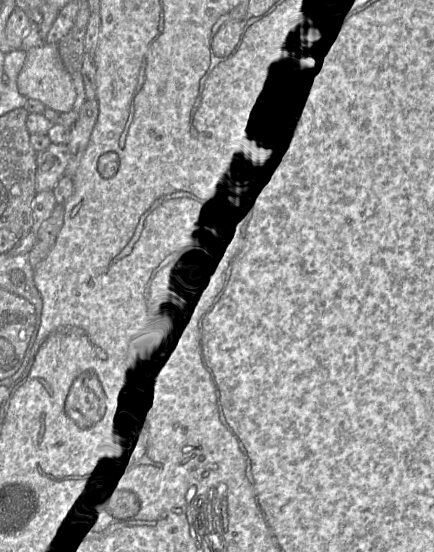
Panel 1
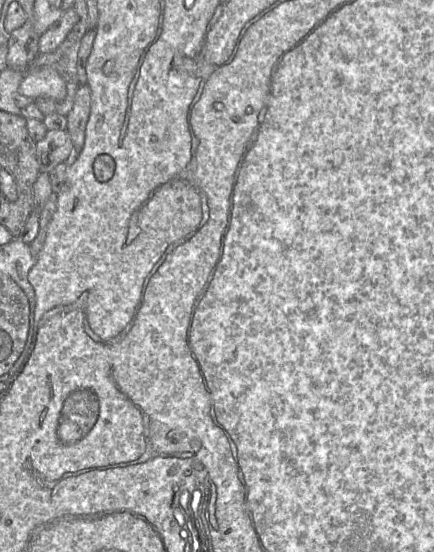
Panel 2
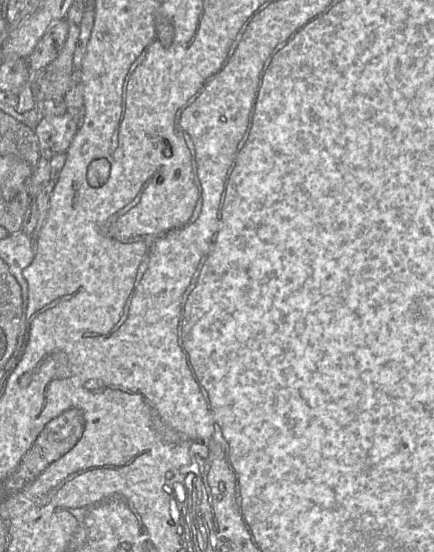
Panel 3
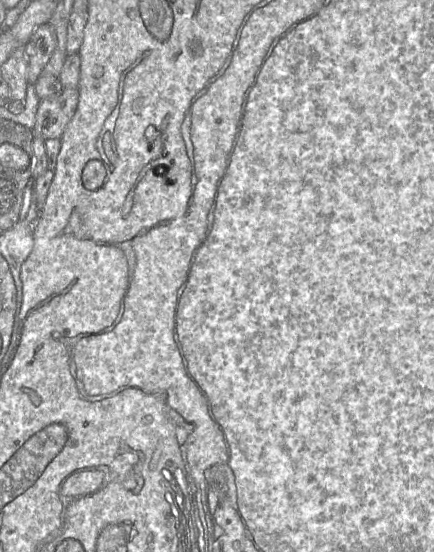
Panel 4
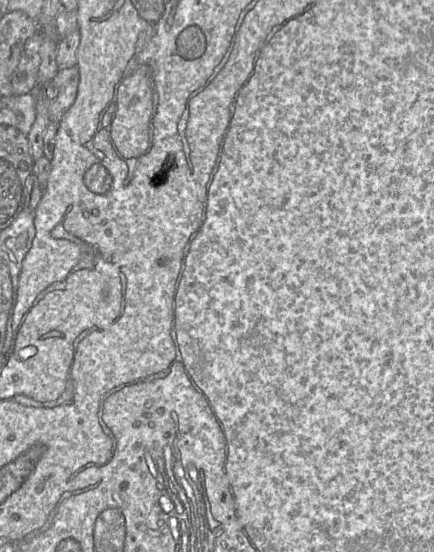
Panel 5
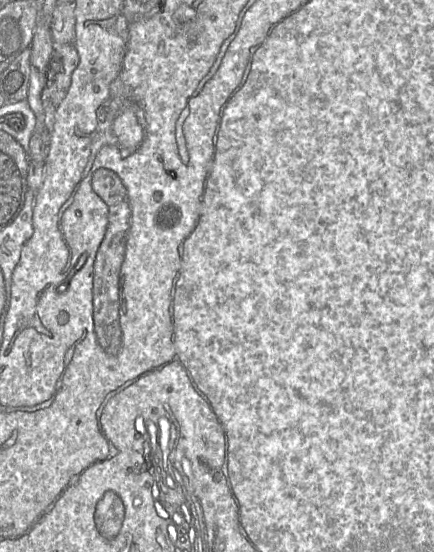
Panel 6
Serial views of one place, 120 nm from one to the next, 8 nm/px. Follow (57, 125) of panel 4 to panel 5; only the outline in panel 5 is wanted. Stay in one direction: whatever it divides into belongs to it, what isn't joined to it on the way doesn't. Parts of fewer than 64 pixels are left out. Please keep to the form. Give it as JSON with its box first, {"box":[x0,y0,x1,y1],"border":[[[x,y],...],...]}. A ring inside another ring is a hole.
{"box":[38,66,80,124],"border":[[[77,66],[60,69],[57,75],[38,92],[39,100],[46,106],[49,120],[59,124],[73,105],[79,85],[80,75]]]}

